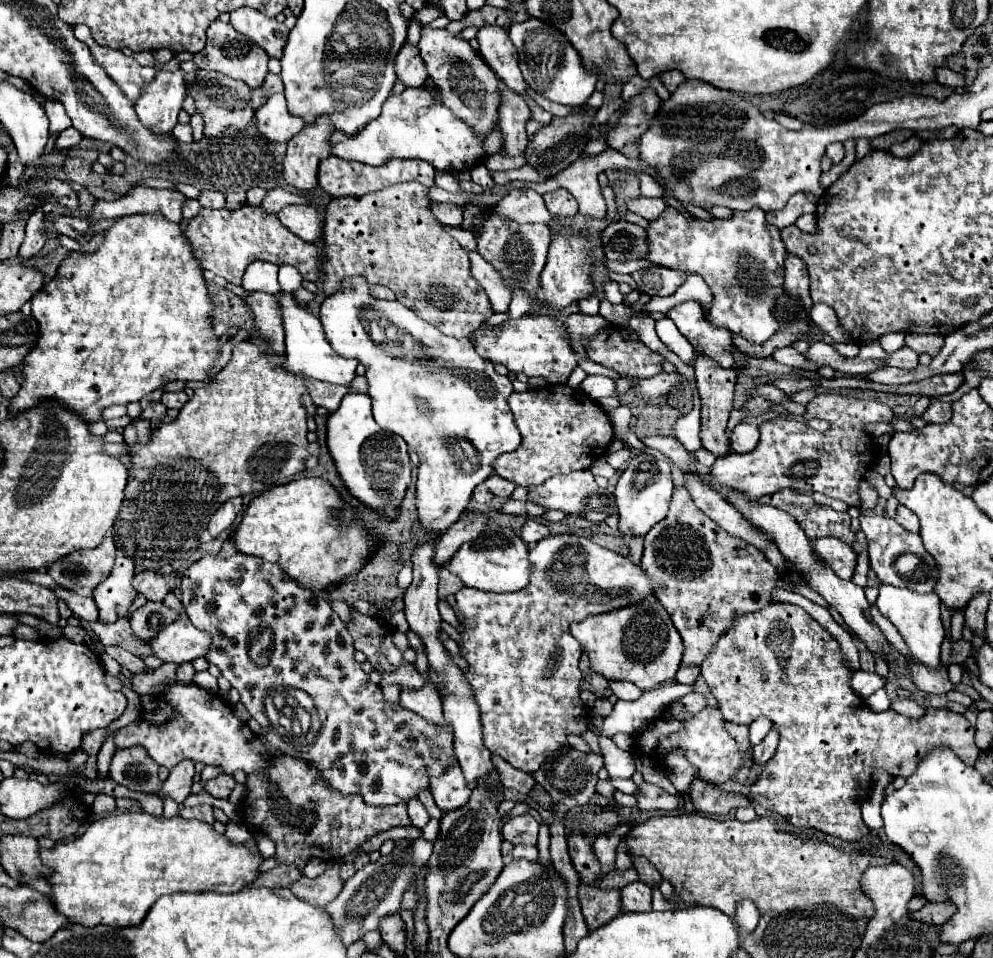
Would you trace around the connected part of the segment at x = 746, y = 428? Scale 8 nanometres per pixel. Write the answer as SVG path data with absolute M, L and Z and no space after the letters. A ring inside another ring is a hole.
M740 422L730 436L732 452L752 452L756 448L758 440L760 440L760 428L756 424Z

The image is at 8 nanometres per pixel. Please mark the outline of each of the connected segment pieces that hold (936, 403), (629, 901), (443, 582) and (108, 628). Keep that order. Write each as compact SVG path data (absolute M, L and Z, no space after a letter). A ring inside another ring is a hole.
M932 400L930 408L922 414L922 418L924 418L926 422L940 422L940 424L942 424L942 422L948 422L950 416L952 416L950 404L948 404L948 402L940 402L940 400Z
M634 882L622 888L622 912L650 912L652 888L644 882Z
M444 564L440 568L438 576L440 576L440 584L438 584L438 598L440 600L446 600L448 596L454 596L464 586L462 580L456 574L450 572L450 566L448 564Z
M120 618L112 624L102 624L102 622L94 622L90 624L90 630L98 636L98 640L104 646L120 646L140 658L144 656L152 656L152 650L148 644L140 642L138 638L134 638L134 634L130 632L130 624L128 618Z

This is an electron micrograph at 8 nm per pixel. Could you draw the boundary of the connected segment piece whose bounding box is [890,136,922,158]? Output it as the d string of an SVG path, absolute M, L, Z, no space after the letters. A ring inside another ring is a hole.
M912 136L910 140L906 140L906 142L902 142L902 144L894 144L892 148L890 148L890 152L894 154L894 156L898 156L898 158L908 158L908 156L912 156L918 148L920 148L920 140L916 138L916 136Z

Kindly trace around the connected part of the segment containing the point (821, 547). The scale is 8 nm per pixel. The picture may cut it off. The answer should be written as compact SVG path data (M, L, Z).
M826 536L826 538L818 538L814 542L814 550L818 552L818 556L830 564L830 568L842 578L842 580L852 580L854 572L856 572L856 560L858 554L852 550L850 544L840 542L838 538Z

